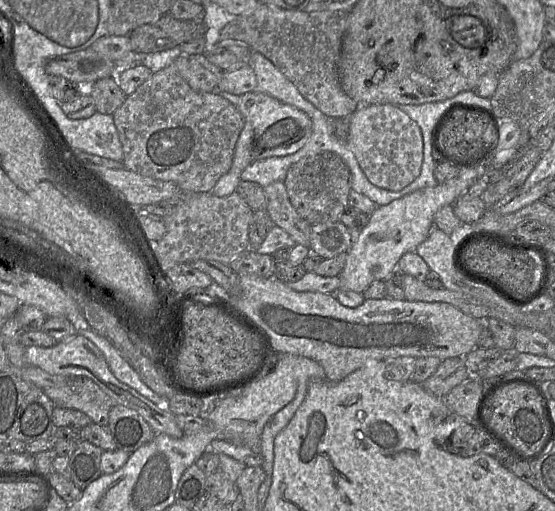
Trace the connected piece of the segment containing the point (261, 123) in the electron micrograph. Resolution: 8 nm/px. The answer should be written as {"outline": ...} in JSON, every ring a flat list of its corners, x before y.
{"outline":[[262,92,241,95,237,108,244,119,244,127,236,142,230,170,219,178,211,191,217,197,236,192,241,173,248,165,269,157,294,154,305,145,311,134,311,121,304,112]]}

